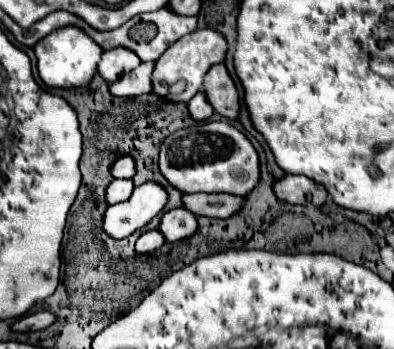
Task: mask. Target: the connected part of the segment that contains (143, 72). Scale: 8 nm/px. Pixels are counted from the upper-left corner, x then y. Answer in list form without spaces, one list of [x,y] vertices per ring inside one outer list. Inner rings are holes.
[[[142,62],[134,72],[128,72],[118,82],[110,84],[114,96],[140,96],[152,90],[152,72],[154,62]]]

